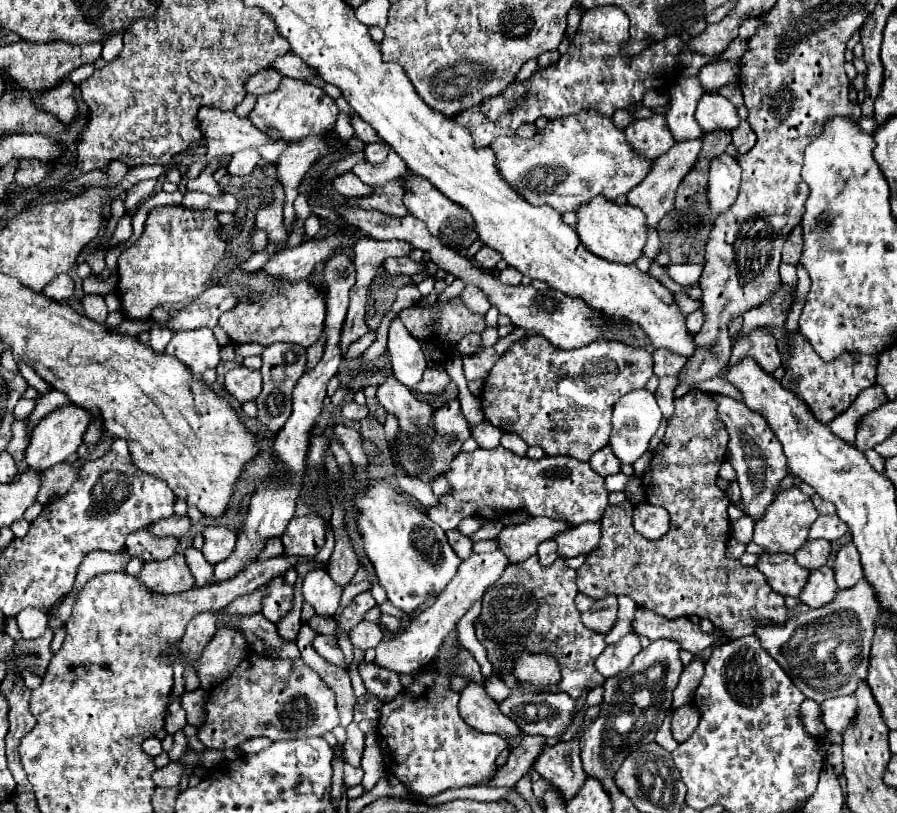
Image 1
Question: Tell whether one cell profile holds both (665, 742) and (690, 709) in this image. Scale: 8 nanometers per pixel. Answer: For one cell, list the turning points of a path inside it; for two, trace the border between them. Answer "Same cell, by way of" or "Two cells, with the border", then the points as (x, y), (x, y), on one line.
Two cells, with the border (673, 710), (673, 716), (671, 721), (671, 733), (674, 737), (674, 740), (676, 740), (678, 744)

